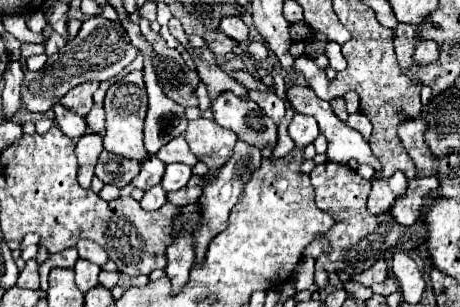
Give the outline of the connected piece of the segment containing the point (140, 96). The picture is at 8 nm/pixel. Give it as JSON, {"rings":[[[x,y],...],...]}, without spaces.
{"rings":[[[129,72],[123,80],[111,84],[105,94],[103,106],[105,106],[105,116],[107,116],[105,136],[103,136],[105,150],[119,154],[127,160],[145,162],[149,154],[143,146],[143,122],[145,122],[145,112],[147,112],[147,92],[145,92],[145,82],[143,82],[143,72]]]}

